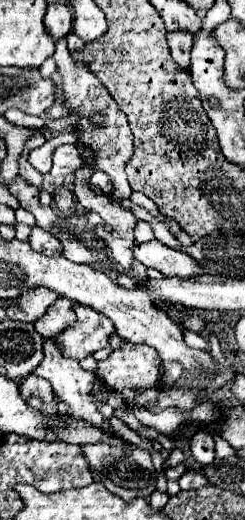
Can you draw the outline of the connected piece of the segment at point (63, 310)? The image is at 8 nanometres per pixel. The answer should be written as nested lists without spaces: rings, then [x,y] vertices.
[[[57,298],[53,308],[45,312],[45,316],[41,316],[37,320],[37,324],[33,322],[35,330],[41,334],[41,336],[55,336],[59,334],[59,330],[65,330],[67,324],[71,324],[75,320],[75,314],[71,312],[73,308],[73,302],[67,300],[67,298]]]

